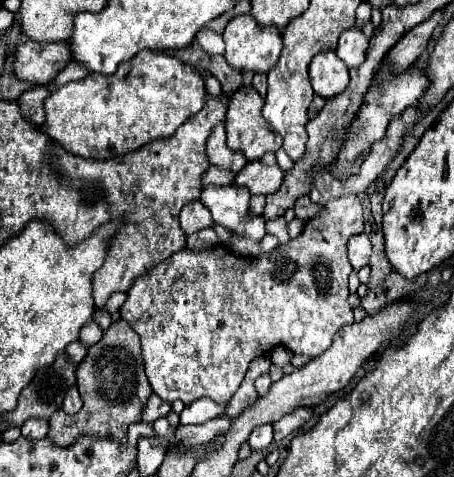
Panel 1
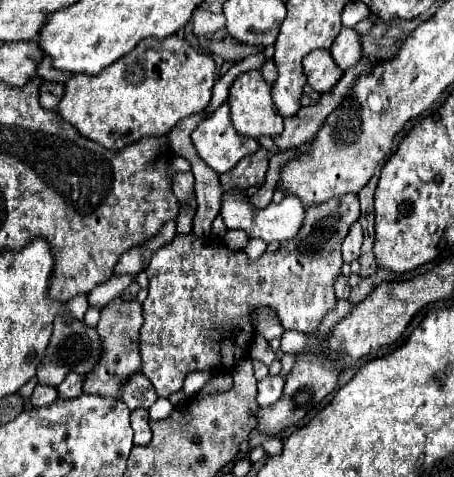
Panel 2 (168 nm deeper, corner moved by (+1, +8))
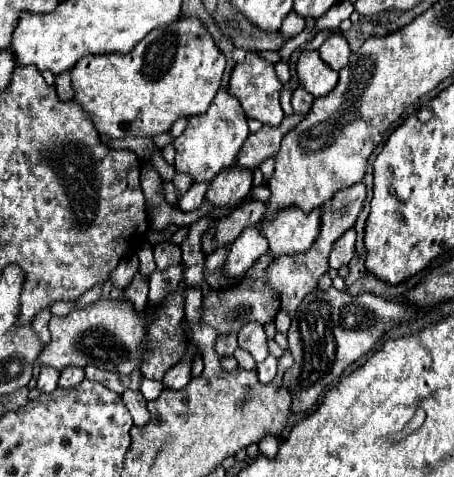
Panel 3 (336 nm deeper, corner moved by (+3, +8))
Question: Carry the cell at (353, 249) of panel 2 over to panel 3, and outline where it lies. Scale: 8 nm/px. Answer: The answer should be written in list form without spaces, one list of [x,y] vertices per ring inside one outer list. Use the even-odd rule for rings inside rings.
[[[351,228],[341,238],[335,240],[335,244],[331,248],[331,254],[329,254],[329,266],[337,270],[337,268],[349,264],[349,260],[353,256],[355,256],[355,230]]]

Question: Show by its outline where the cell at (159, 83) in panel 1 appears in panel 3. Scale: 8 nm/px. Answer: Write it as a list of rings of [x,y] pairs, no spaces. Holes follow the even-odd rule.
[[[185,16],[185,18],[175,20],[169,28],[157,28],[157,32],[149,32],[149,36],[145,36],[145,40],[141,40],[141,44],[137,44],[137,48],[129,50],[125,56],[87,56],[87,58],[81,58],[75,64],[75,68],[71,70],[71,78],[73,78],[73,88],[75,88],[75,100],[83,106],[85,112],[89,112],[93,116],[93,124],[95,124],[97,132],[99,134],[107,134],[109,138],[125,138],[125,136],[157,136],[157,134],[169,132],[171,124],[177,118],[205,114],[207,108],[209,108],[209,104],[213,102],[219,86],[221,86],[223,70],[225,70],[225,56],[215,46],[211,34],[203,28],[203,24],[201,24],[201,20],[197,16]]]

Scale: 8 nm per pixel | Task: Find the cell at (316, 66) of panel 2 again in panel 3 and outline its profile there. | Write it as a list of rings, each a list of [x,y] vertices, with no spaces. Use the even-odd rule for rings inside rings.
[[[307,50],[299,56],[299,84],[315,98],[327,96],[337,84],[337,72],[331,70],[317,54],[317,50]]]

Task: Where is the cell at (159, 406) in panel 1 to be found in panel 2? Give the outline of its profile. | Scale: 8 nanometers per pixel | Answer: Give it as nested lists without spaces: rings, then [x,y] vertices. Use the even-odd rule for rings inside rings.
[[[135,374],[127,380],[127,384],[123,386],[123,400],[129,406],[129,410],[135,408],[151,408],[157,402],[157,392],[153,388],[153,384],[143,376],[143,374]]]

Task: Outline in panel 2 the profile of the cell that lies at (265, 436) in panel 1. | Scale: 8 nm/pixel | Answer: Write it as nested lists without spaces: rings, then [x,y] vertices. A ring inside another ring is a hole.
[[[267,376],[265,380],[261,380],[257,392],[259,408],[267,408],[269,404],[275,404],[283,392],[283,386],[285,386],[285,376]]]

